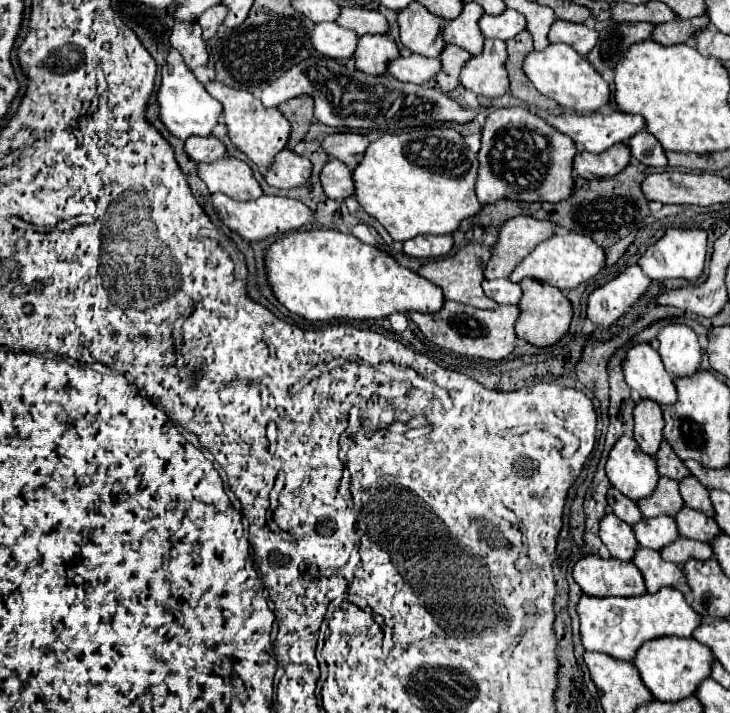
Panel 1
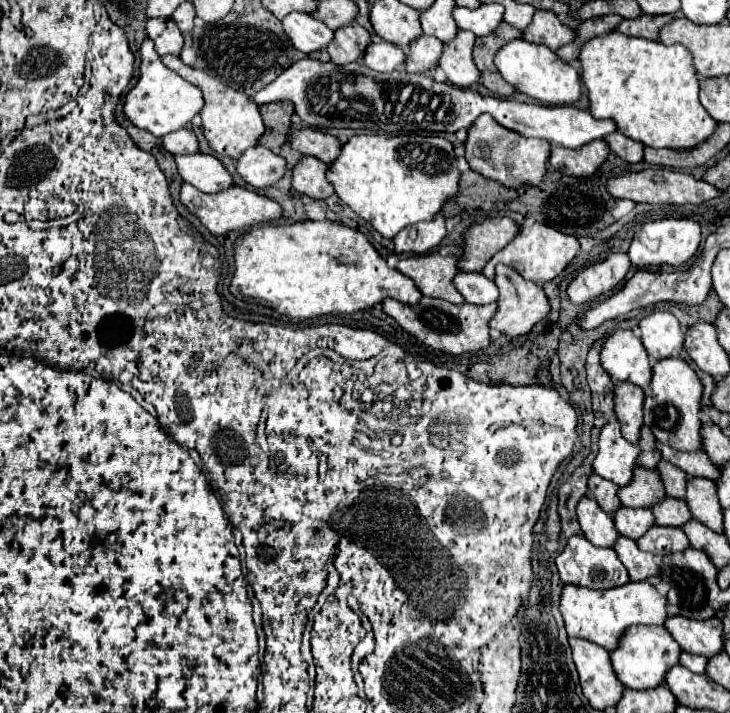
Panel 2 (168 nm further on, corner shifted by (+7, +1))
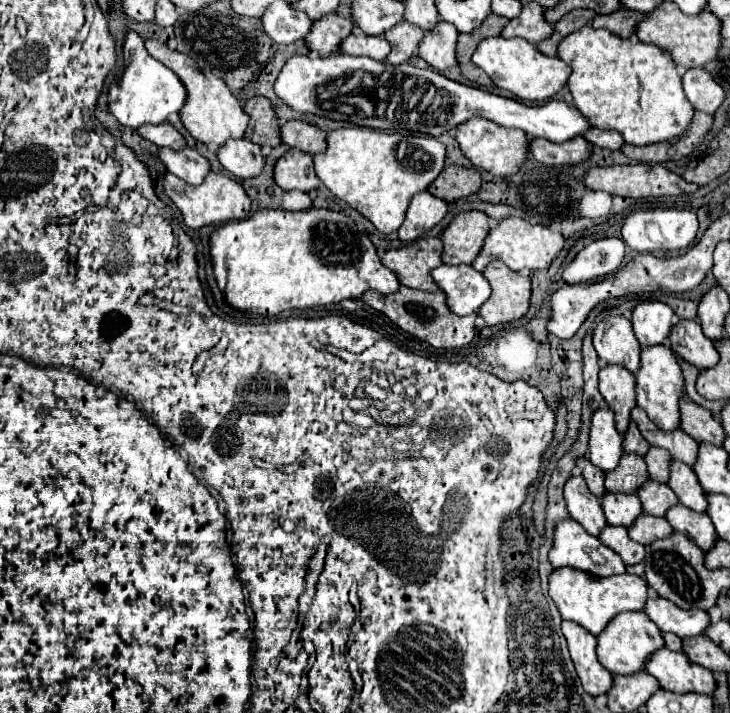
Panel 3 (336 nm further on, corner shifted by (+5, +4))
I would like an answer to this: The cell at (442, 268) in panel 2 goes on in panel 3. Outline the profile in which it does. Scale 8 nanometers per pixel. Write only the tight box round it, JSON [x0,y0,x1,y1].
[380,237,442,291]

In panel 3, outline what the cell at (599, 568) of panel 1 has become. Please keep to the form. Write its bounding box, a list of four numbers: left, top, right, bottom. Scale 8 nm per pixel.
[548,519,626,577]

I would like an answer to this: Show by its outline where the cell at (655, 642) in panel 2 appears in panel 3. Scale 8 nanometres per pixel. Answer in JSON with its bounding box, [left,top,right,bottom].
[596,613,664,675]

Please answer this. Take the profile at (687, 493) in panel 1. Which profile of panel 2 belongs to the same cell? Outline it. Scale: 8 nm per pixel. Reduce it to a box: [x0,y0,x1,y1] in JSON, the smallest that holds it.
[658,460,688,500]

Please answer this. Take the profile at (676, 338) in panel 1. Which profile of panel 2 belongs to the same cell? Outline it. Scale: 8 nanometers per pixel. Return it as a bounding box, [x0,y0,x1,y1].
[640,312,684,360]

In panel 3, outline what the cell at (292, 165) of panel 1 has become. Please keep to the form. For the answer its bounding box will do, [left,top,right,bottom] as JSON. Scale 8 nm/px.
[216,139,264,179]

